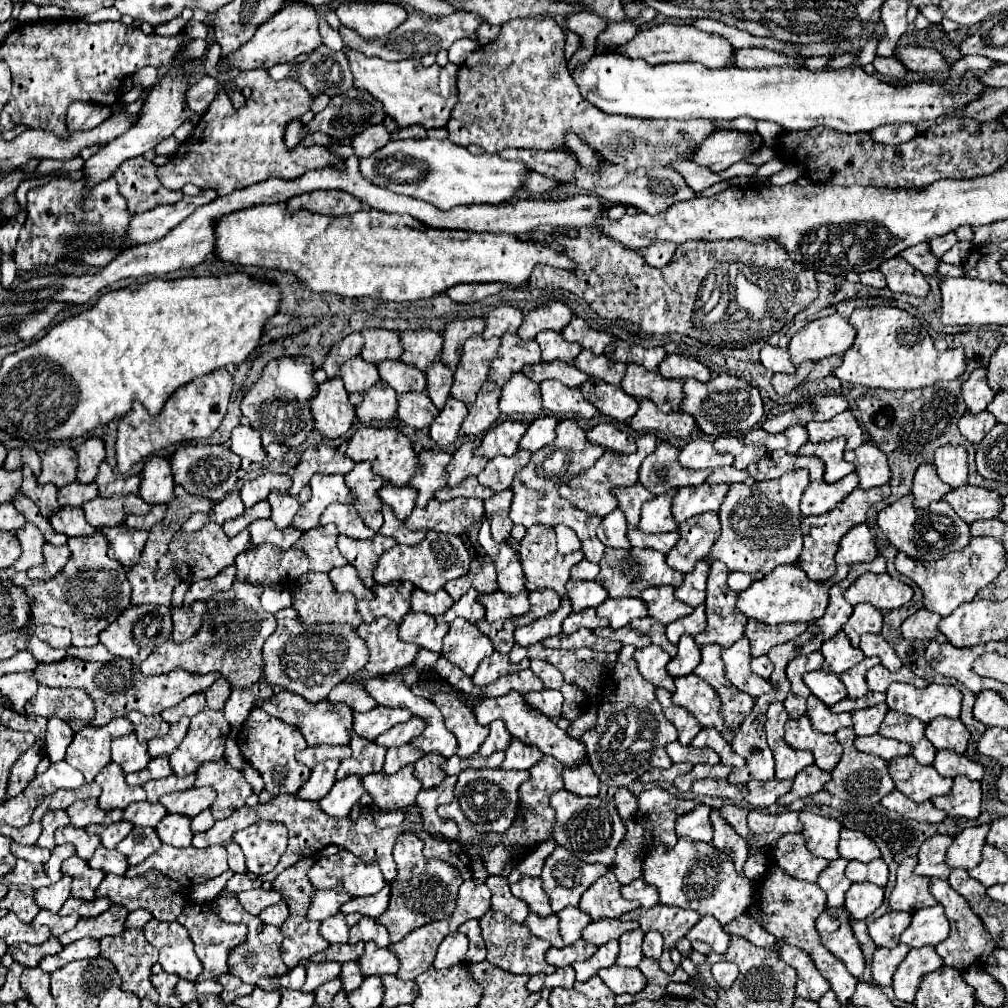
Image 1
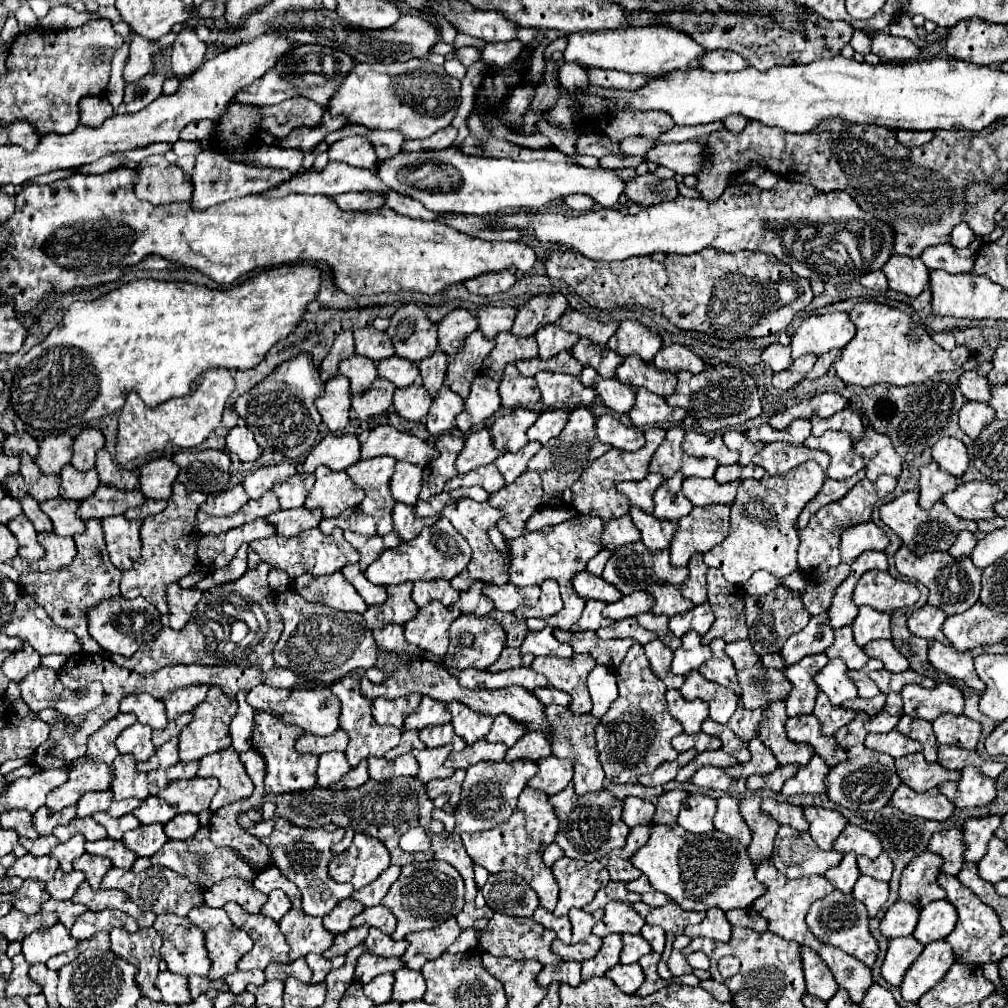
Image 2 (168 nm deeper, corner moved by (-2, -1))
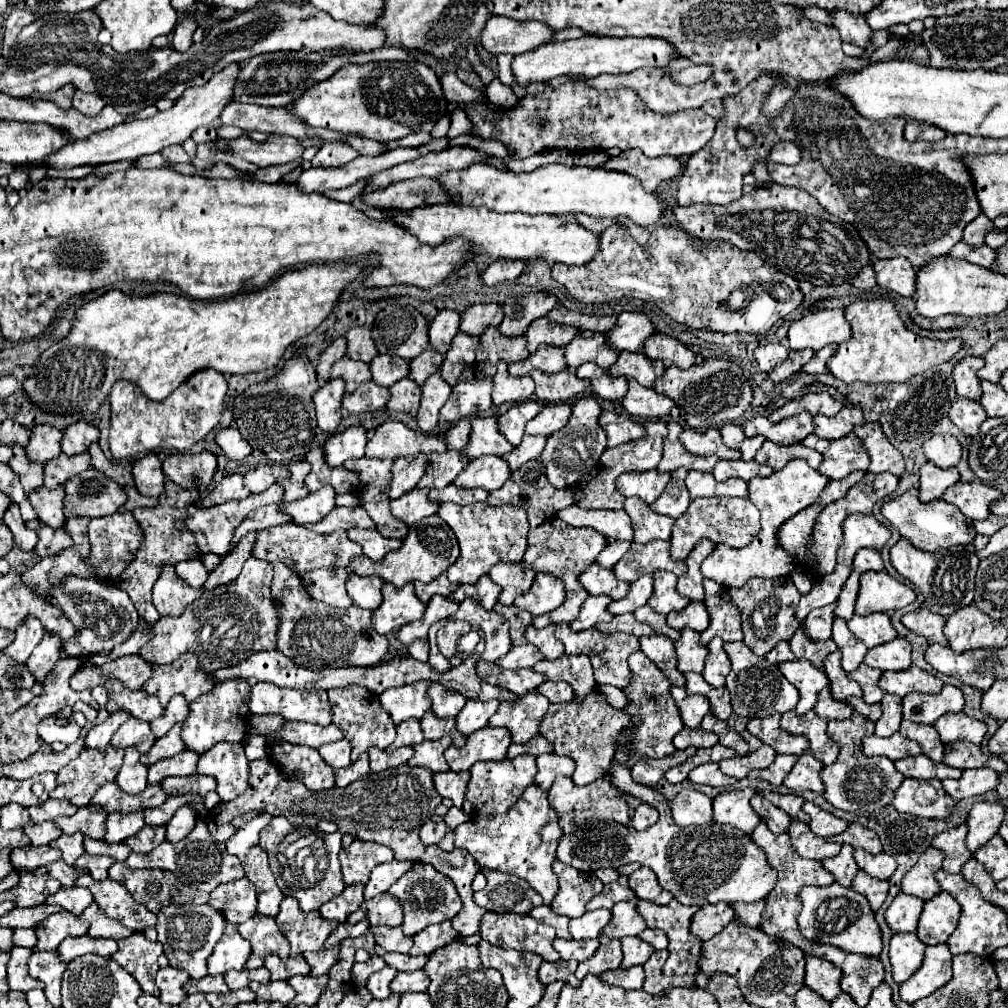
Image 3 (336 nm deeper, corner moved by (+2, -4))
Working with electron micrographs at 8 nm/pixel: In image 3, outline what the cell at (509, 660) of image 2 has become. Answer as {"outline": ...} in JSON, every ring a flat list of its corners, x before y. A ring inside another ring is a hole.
{"outline":[[521,645,521,647,513,647,505,657,501,657,497,661,499,667,503,669,521,669,521,667,533,667,537,661,543,661,543,653,539,649,535,649,535,645]]}

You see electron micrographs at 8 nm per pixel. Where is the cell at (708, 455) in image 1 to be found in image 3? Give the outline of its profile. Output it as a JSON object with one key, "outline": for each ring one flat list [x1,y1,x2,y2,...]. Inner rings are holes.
{"outline":[[711,427,703,433,693,431,693,429,685,429,681,433,681,443,685,445,685,449,693,455,717,455,719,459,741,459,741,453,737,449,729,449,719,435,719,429]]}

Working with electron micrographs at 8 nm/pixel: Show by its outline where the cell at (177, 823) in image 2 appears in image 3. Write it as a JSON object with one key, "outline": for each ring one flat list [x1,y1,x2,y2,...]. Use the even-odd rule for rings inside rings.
{"outline":[[181,807,173,819,167,823,167,841,169,843,177,843,181,841,183,837,187,837,193,827,195,827,195,821,197,821,197,815,191,807]]}

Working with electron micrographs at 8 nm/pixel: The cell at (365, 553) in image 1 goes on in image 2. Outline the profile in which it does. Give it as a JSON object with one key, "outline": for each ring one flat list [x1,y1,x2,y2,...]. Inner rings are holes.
{"outline":[[345,532,345,540,347,540,351,546,355,546,355,550,361,554,359,566,361,566,363,572,367,570,367,566,369,566,371,562,375,562,375,560,381,556,383,550,395,548,395,546,401,544,401,538,399,538,395,532,391,532,391,534,387,534,387,536,377,536,377,534,375,534,375,536,371,536,371,538,359,536,359,534,353,534,353,532]]}

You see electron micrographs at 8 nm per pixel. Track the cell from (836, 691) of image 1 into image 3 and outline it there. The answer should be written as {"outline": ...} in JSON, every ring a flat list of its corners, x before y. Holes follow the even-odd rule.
{"outline":[[833,651,825,657,825,673,829,677,829,683,831,683,831,693,837,701,845,701,847,697,855,695,855,697,861,697,863,695,863,689,857,681,849,679,847,673,843,671,841,663,839,663,839,651]]}

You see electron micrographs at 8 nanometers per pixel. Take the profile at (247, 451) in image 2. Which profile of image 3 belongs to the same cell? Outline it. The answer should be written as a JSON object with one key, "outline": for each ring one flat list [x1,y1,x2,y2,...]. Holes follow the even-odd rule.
{"outline":[[235,427,221,429,215,435,215,443,223,449,223,453,229,459,235,459,235,461,243,461,251,453,251,445,241,437,241,433]]}

